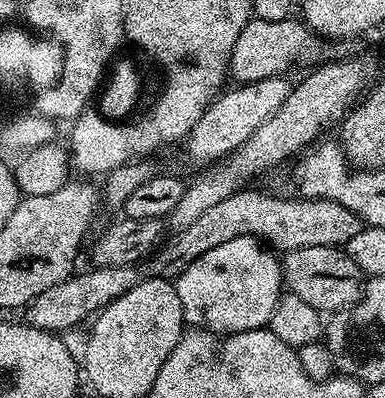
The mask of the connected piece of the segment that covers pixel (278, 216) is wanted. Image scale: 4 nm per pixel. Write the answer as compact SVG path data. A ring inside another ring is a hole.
M242 189L231 193L231 197L223 197L223 201L218 201L212 209L206 209L192 225L180 228L174 239L166 238L140 266L90 266L89 271L82 275L74 273L59 285L51 285L47 293L39 293L39 297L24 308L24 322L38 327L40 331L66 333L79 326L85 318L88 320L96 316L107 304L114 303L120 295L140 283L143 276L147 279L176 280L185 264L195 261L195 257L203 257L207 249L215 249L215 245L223 245L223 241L231 241L240 235L259 239L270 248L284 253L315 245L344 248L345 243L351 241L351 237L355 237L363 226L354 211L330 199L276 199L263 191L249 190Z

